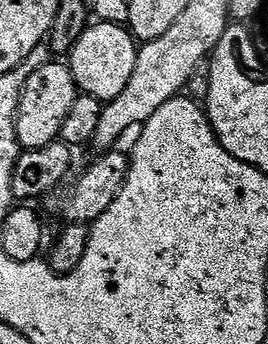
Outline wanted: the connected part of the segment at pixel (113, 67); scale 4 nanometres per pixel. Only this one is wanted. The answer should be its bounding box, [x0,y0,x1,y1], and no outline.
[70,22,138,102]

